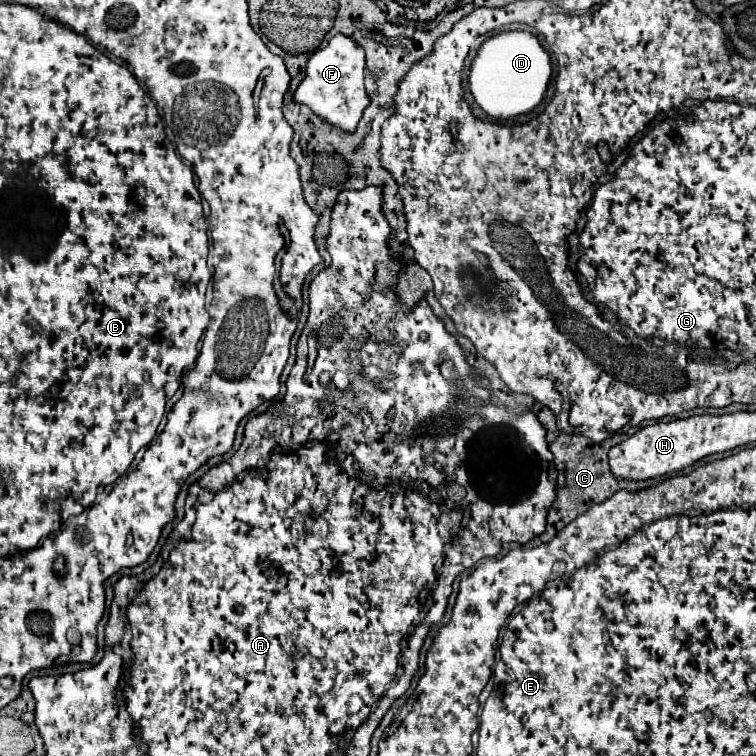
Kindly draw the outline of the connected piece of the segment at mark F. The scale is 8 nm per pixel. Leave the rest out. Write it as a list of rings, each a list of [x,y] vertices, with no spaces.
[[[344,34],[334,36],[326,48],[310,56],[306,78],[296,88],[294,102],[306,104],[308,108],[312,108],[316,116],[324,118],[326,122],[346,132],[354,132],[362,118],[364,108],[370,104],[370,98],[364,88],[364,66],[366,66],[364,50]]]

